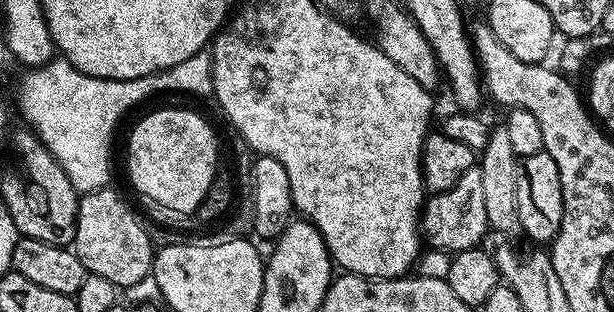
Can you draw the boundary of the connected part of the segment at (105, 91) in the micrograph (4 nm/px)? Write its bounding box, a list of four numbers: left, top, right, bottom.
[17,51,214,194]

